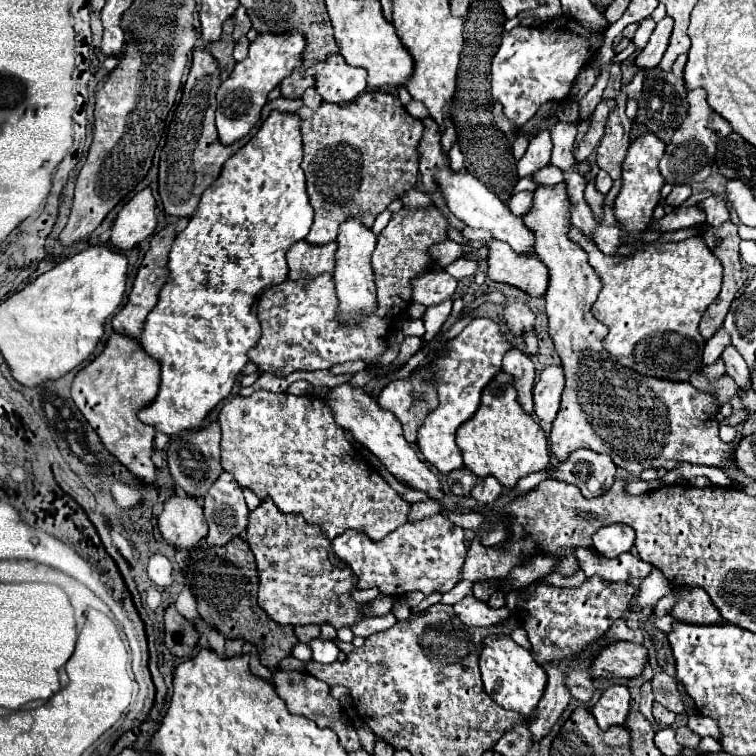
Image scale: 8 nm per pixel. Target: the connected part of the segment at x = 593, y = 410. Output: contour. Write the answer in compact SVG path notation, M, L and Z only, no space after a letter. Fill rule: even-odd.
M565 182L557 186L539 186L539 190L535 190L531 212L523 216L525 226L533 230L537 240L535 256L549 268L551 280L549 280L549 290L545 294L549 336L561 358L561 366L565 374L561 408L549 436L551 452L557 456L559 462L565 462L571 452L579 448L589 448L599 454L609 454L619 468L625 468L633 476L639 476L647 468L673 470L683 462L715 466L721 470L735 466L735 448L731 444L721 442L719 438L719 422L717 422L719 404L713 392L701 392L693 388L689 382L669 382L669 380L641 376L617 364L617 358L613 358L603 348L601 340L607 334L607 326L595 320L591 314L591 306L601 290L601 280L595 274L595 270L589 266L587 254L567 238L569 210L571 210L567 198L569 196L565 190Z

